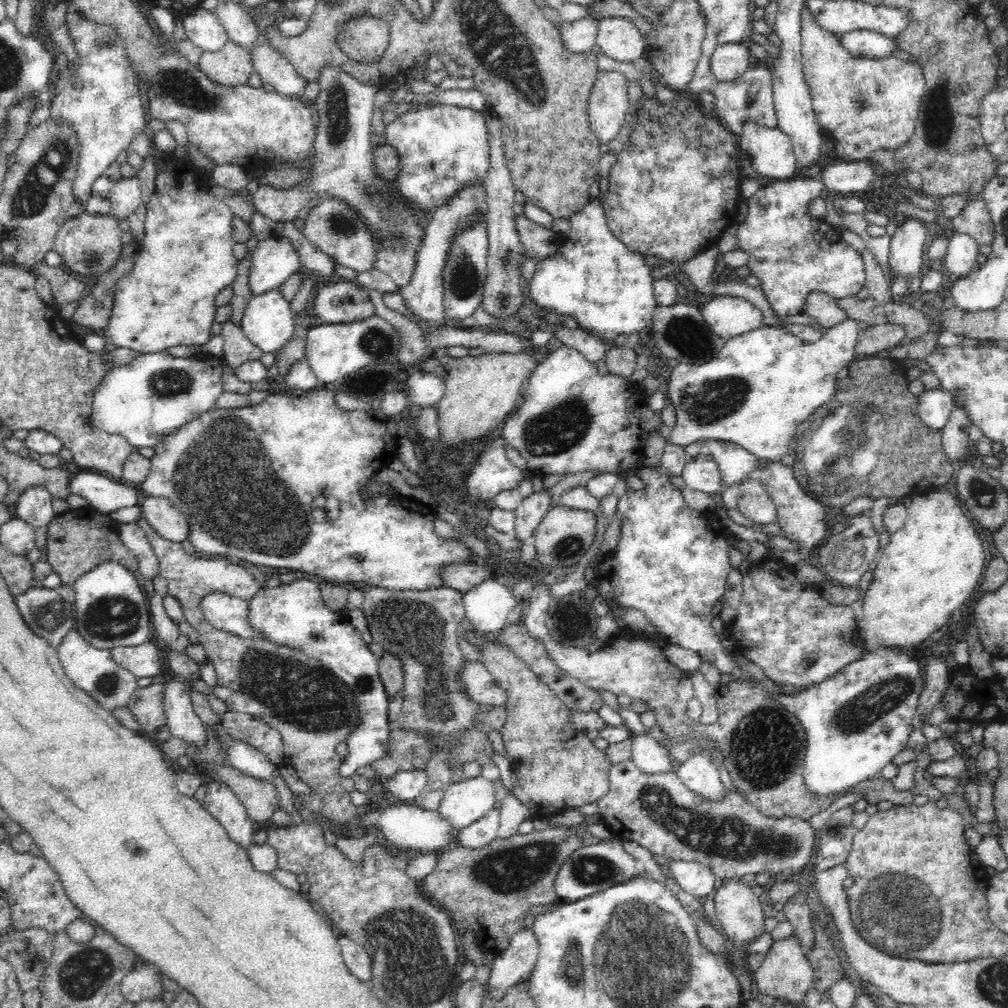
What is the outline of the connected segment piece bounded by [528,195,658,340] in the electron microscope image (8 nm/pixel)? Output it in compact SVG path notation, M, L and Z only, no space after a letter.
M594 195L578 214L572 214L568 218L568 223L571 228L568 237L555 234L558 250L552 256L536 262L536 272L532 274L528 286L532 301L537 306L551 309L556 315L574 314L580 327L594 332L594 336L602 336L600 340L614 340L618 334L631 335L644 330L648 324L652 326L652 316L658 308L658 303L652 286L654 280L650 278L650 273L656 268L646 261L646 255L628 250L627 246L611 233L600 196Z

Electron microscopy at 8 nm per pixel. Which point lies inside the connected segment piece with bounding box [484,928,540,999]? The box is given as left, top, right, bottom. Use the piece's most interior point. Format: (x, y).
(512, 965)

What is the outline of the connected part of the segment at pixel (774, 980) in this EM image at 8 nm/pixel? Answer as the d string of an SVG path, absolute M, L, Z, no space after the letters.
M790 936L772 943L761 965L753 973L753 982L758 986L760 994L774 996L780 1000L786 998L788 1002L802 1002L804 994L813 987L814 969L808 960L806 950L796 937Z

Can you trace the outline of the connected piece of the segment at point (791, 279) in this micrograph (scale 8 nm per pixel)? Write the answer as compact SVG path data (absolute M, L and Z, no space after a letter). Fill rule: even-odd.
M800 175L798 177L788 179L788 180L767 180L760 188L756 191L754 195L752 195L747 200L748 212L746 214L746 218L738 226L738 249L742 250L746 254L746 262L744 265L747 265L751 270L752 274L756 276L760 281L760 290L763 296L767 299L767 302L772 309L780 316L793 316L794 314L803 313L804 306L807 302L807 298L810 294L815 293L816 291L824 292L826 294L830 294L833 298L844 299L849 297L855 297L856 292L858 290L862 290L862 287L865 286L866 280L866 269L863 261L862 255L858 250L854 250L852 246L850 246L840 234L838 234L835 230L836 227L829 225L825 219L822 218L810 218L809 214L807 214L808 205L811 200L814 200L816 197L823 196L825 194L824 185L818 179Z

